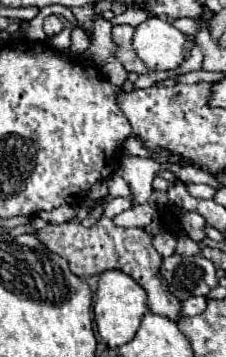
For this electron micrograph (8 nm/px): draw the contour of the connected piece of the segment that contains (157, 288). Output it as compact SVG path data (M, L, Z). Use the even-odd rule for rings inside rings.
M100 217L94 227L84 227L82 223L62 223L62 225L46 225L38 231L40 241L60 257L64 257L70 265L70 271L78 277L98 275L106 269L120 269L144 289L148 297L148 307L152 313L170 317L172 321L180 319L178 305L180 301L168 291L166 281L160 277L162 257L152 245L152 237L144 229L124 229L114 225L112 219Z

